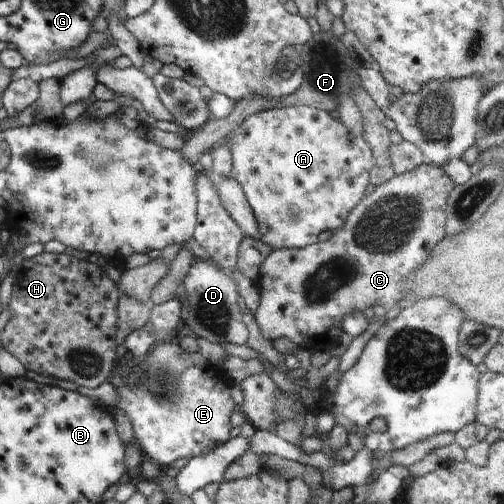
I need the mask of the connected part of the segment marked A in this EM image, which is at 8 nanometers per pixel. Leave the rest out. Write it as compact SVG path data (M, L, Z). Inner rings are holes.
M289 105L277 108L270 108L258 114L248 116L247 120L242 120L239 128L234 128L234 131L227 137L226 146L232 152L232 172L231 176L240 184L242 192L250 208L254 212L254 217L258 222L258 238L257 242L266 244L271 249L292 248L300 249L307 245L312 245L318 241L318 236L324 231L337 231L338 228L346 223L350 212L363 200L367 186L369 185L370 170L374 167L374 158L370 146L366 144L363 138L351 137L344 124L338 119L333 118L332 113L328 113L324 109L316 109L305 105Z

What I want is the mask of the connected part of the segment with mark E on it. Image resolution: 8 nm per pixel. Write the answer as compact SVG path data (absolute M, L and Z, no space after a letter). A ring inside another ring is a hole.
M208 364L188 366L173 381L176 404L170 404L168 396L160 400L154 398L154 394L146 388L146 376L142 372L134 385L116 388L119 399L115 408L129 419L134 442L144 458L166 469L177 460L198 458L232 439L230 417L238 407L230 395L231 385L232 381L225 374Z

